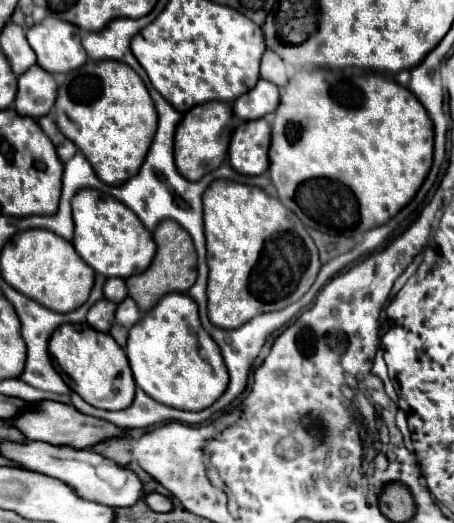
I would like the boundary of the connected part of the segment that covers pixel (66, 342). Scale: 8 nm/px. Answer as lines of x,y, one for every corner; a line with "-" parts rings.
88,323
78,325
60,325
56,333
52,333
48,351
52,357
54,369
60,373
64,383
84,397
90,405
108,411
120,411
134,401
134,377
126,359
126,353
118,347
118,343
108,335
92,329

